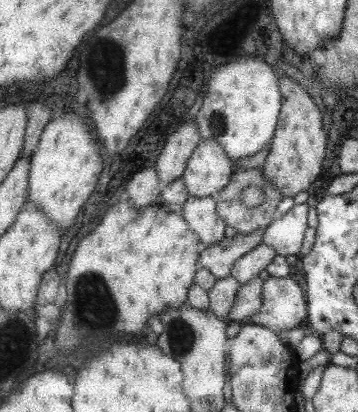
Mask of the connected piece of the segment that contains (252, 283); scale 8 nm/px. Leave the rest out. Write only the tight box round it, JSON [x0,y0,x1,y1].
[228,275,264,321]

